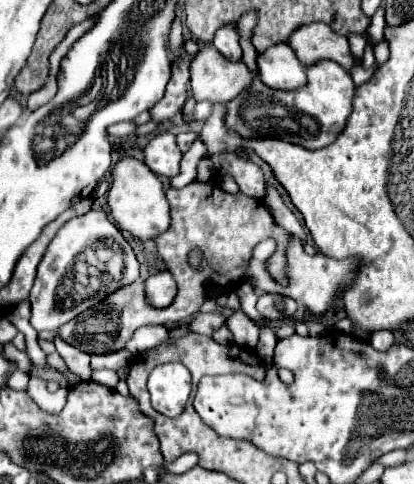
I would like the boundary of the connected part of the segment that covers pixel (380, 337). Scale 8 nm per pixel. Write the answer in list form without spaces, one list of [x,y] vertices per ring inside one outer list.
[[[379,331],[379,333],[373,333],[373,335],[371,335],[369,343],[371,343],[373,349],[377,349],[377,351],[387,351],[387,347],[389,347],[389,349],[393,347],[395,335],[393,335],[393,331]]]

